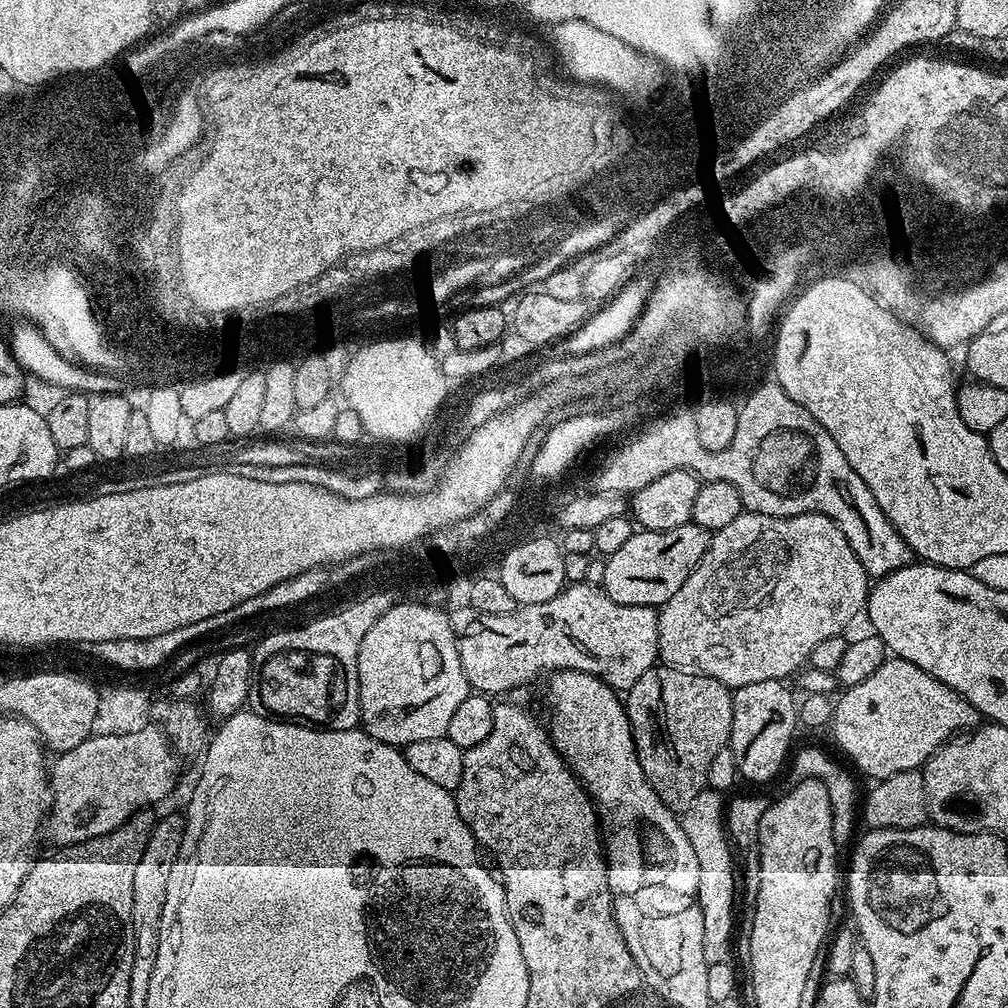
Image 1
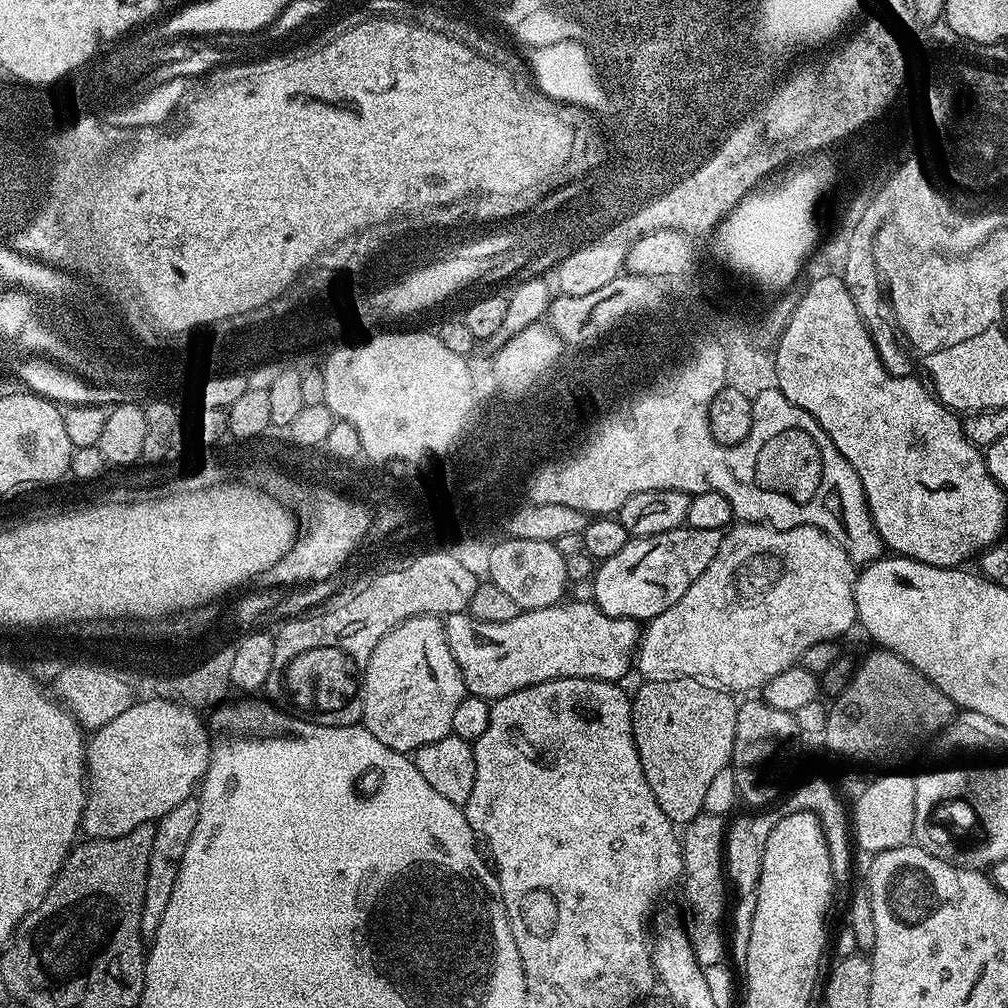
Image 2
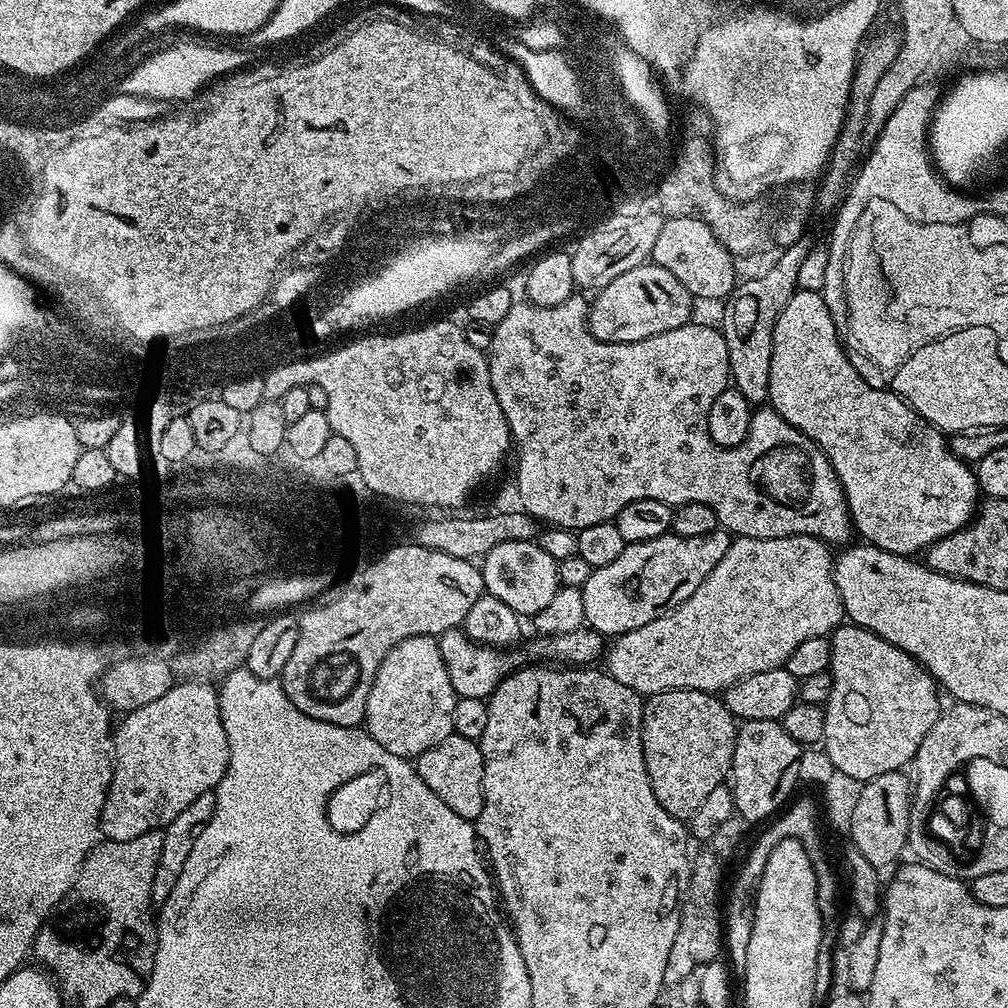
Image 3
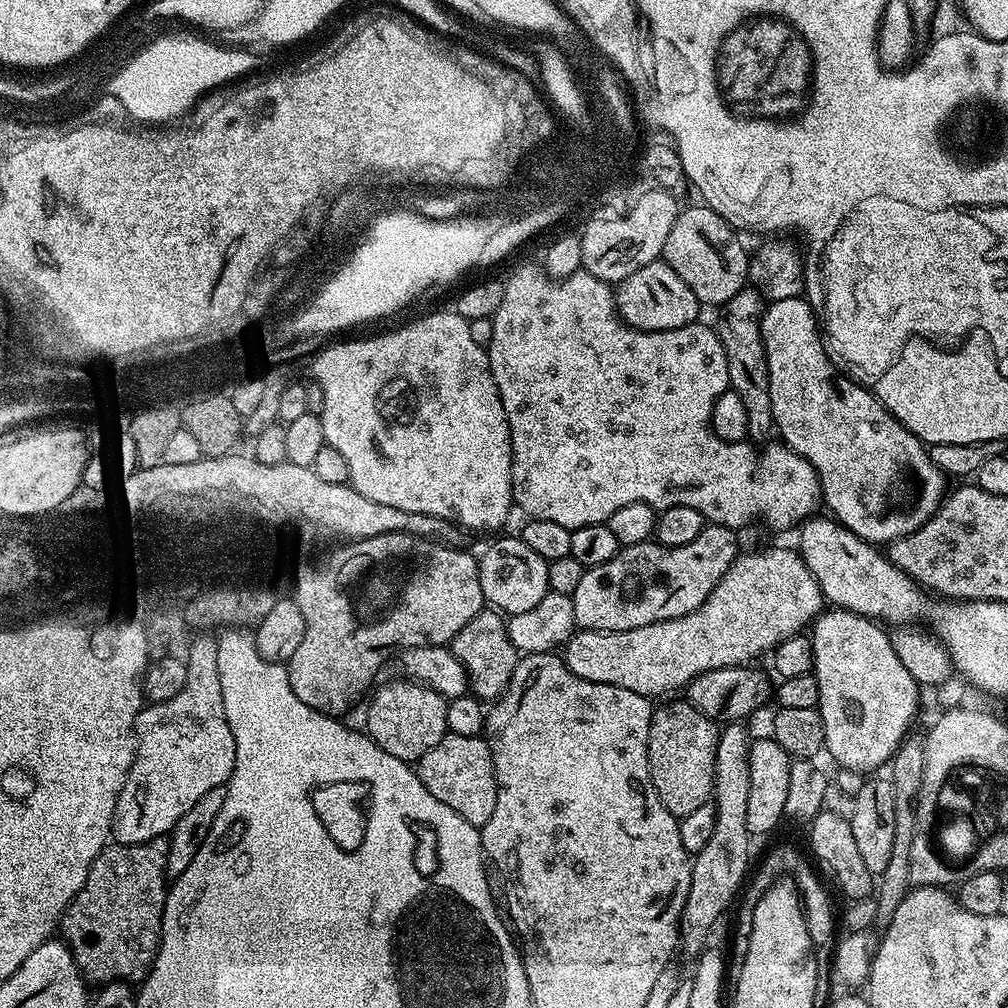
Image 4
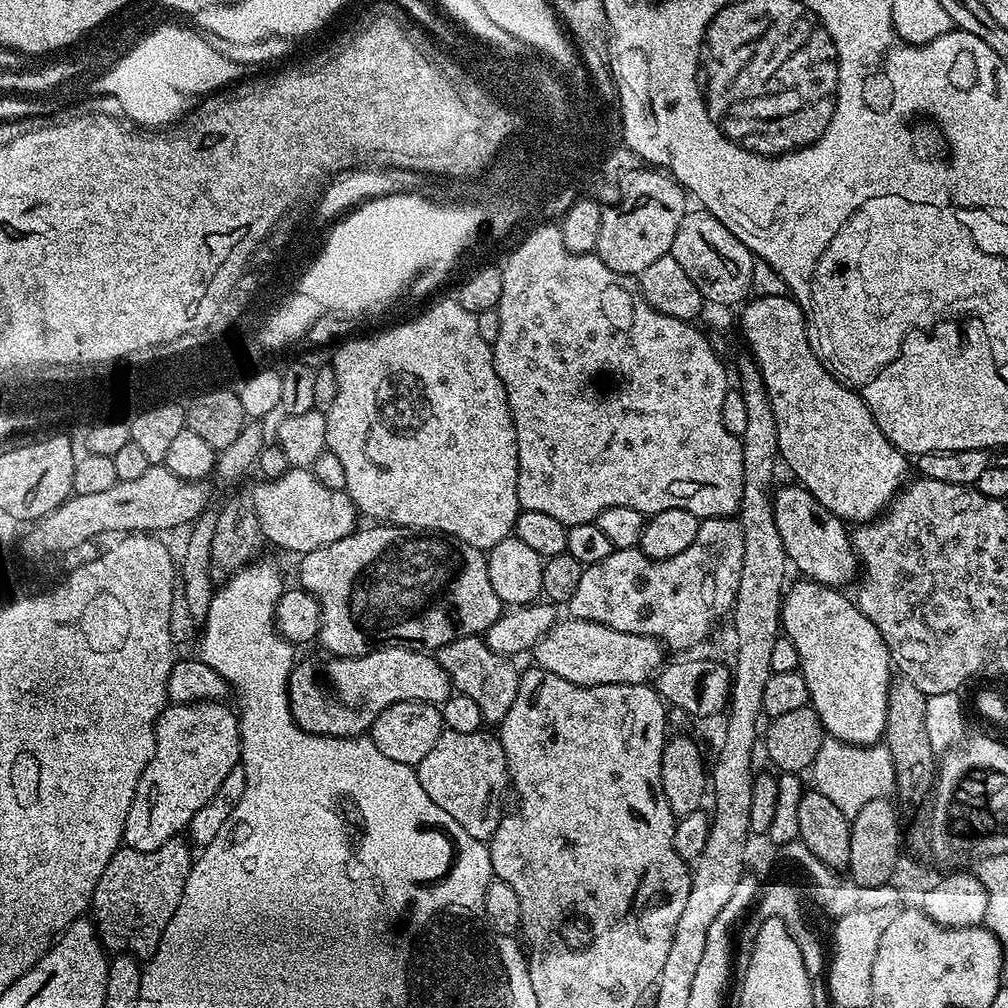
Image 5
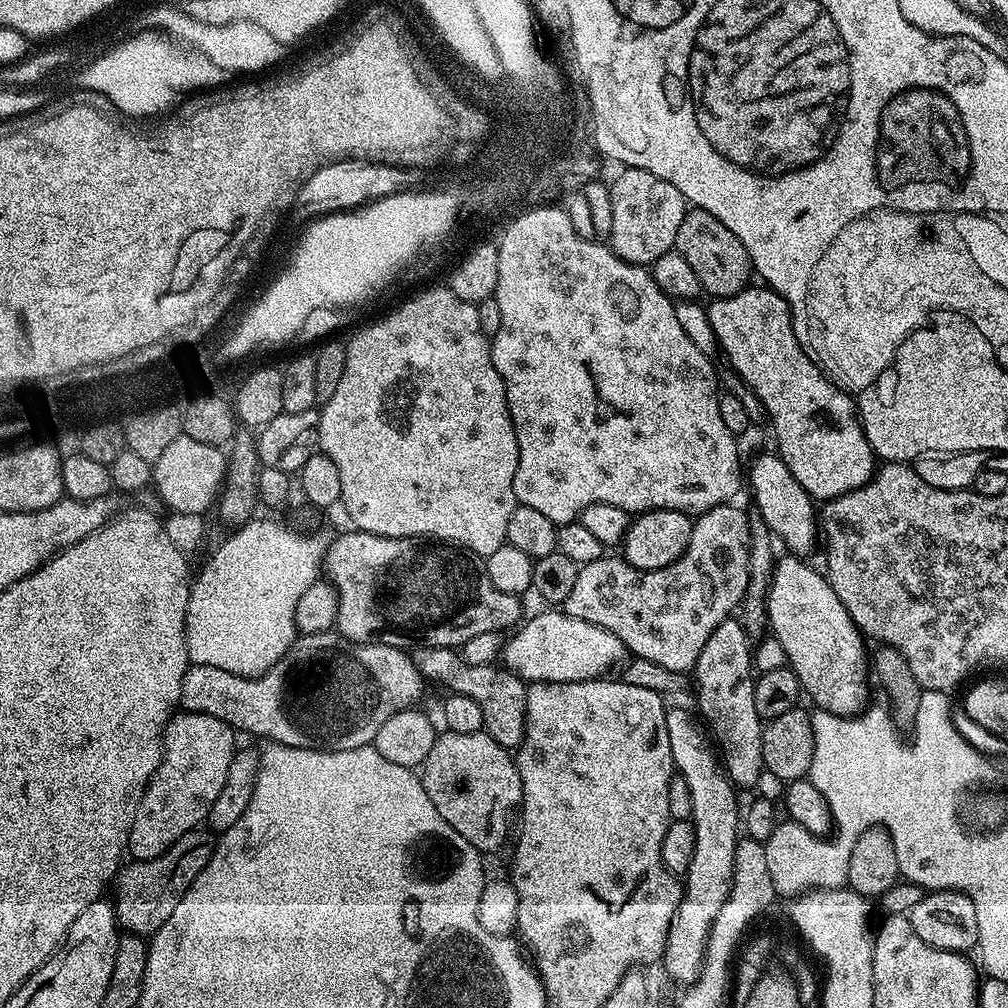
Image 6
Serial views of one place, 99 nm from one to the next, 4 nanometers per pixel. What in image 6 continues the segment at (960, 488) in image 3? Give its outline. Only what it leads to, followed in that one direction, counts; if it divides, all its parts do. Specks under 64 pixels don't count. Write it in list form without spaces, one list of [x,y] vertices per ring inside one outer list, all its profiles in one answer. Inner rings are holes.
[[[748,286],[743,291],[724,299],[713,299],[707,305],[710,326],[717,336],[719,351],[728,359],[727,367],[744,380],[747,387],[767,408],[767,419],[776,435],[775,447],[786,462],[790,474],[820,502],[861,488],[873,479],[878,468],[870,442],[866,442],[864,428],[858,419],[858,408],[853,397],[842,388],[837,388],[827,375],[804,351],[794,334],[792,312],[787,302],[767,286]]]

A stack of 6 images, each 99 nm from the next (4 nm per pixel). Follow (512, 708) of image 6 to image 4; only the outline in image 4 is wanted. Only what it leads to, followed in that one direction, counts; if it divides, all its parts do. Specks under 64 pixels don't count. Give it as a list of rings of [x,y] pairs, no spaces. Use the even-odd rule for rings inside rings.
[[[491,606],[484,607],[470,618],[470,622],[466,622],[466,626],[462,626],[462,630],[458,630],[458,634],[454,634],[450,647],[466,670],[471,695],[481,702],[499,700],[508,688],[518,659],[518,651],[507,634],[505,617]]]

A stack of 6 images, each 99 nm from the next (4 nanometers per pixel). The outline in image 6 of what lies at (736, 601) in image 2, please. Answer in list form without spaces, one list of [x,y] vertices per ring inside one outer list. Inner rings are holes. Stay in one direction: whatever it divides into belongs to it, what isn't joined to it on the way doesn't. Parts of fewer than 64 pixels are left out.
[[[544,610],[523,621],[503,641],[503,667],[525,682],[574,682],[594,680],[605,675],[611,664],[625,659],[624,643],[610,630],[594,626],[582,618],[574,618],[560,610]],[[528,620],[528,621],[527,621]],[[624,656],[624,657],[623,657]],[[621,659],[621,660],[620,660]],[[620,660],[620,661],[619,661]]]

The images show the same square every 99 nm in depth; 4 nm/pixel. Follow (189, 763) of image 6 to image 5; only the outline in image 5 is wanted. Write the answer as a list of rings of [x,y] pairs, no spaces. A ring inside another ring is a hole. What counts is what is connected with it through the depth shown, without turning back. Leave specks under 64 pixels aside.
[[[199,700],[196,704],[169,703],[164,711],[161,712],[156,719],[156,749],[154,750],[154,758],[150,758],[146,770],[142,770],[142,778],[138,778],[138,786],[134,790],[134,802],[130,802],[130,814],[126,814],[123,843],[127,847],[149,852],[150,850],[158,850],[158,846],[162,846],[162,842],[179,837],[187,829],[190,818],[194,818],[194,814],[198,814],[198,810],[202,810],[202,806],[206,806],[206,802],[210,802],[210,798],[214,798],[214,790],[218,790],[218,786],[222,786],[222,778],[226,778],[226,774],[230,774],[230,770],[237,768],[240,762],[240,722],[237,713],[233,709],[231,712],[227,708],[228,706],[224,702]]]

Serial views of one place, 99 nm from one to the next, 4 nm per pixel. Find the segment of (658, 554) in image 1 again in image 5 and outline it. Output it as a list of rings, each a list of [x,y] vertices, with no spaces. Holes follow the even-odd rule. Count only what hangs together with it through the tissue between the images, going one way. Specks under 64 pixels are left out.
[[[727,516],[701,519],[694,542],[690,542],[690,546],[686,546],[682,554],[674,554],[674,558],[652,560],[640,551],[639,547],[615,549],[610,558],[585,567],[582,579],[578,582],[578,590],[574,590],[574,598],[570,598],[566,605],[567,611],[572,611],[569,613],[575,619],[610,626],[626,634],[654,636],[669,649],[692,648],[707,638],[708,631],[715,626],[716,620],[722,619],[723,616],[725,619],[735,604],[738,578],[742,578],[743,549],[739,519]]]

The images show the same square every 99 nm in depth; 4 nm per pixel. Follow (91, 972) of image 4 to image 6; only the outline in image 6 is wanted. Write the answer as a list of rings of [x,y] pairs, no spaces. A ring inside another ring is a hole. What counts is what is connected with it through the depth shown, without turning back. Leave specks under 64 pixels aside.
[[[204,830],[187,832],[178,838],[174,847],[168,849],[153,860],[133,859],[132,864],[125,863],[116,873],[114,889],[114,907],[116,919],[129,933],[151,937],[174,914],[174,906],[186,894],[186,890],[198,878],[200,871],[206,867],[212,857],[214,840]]]

